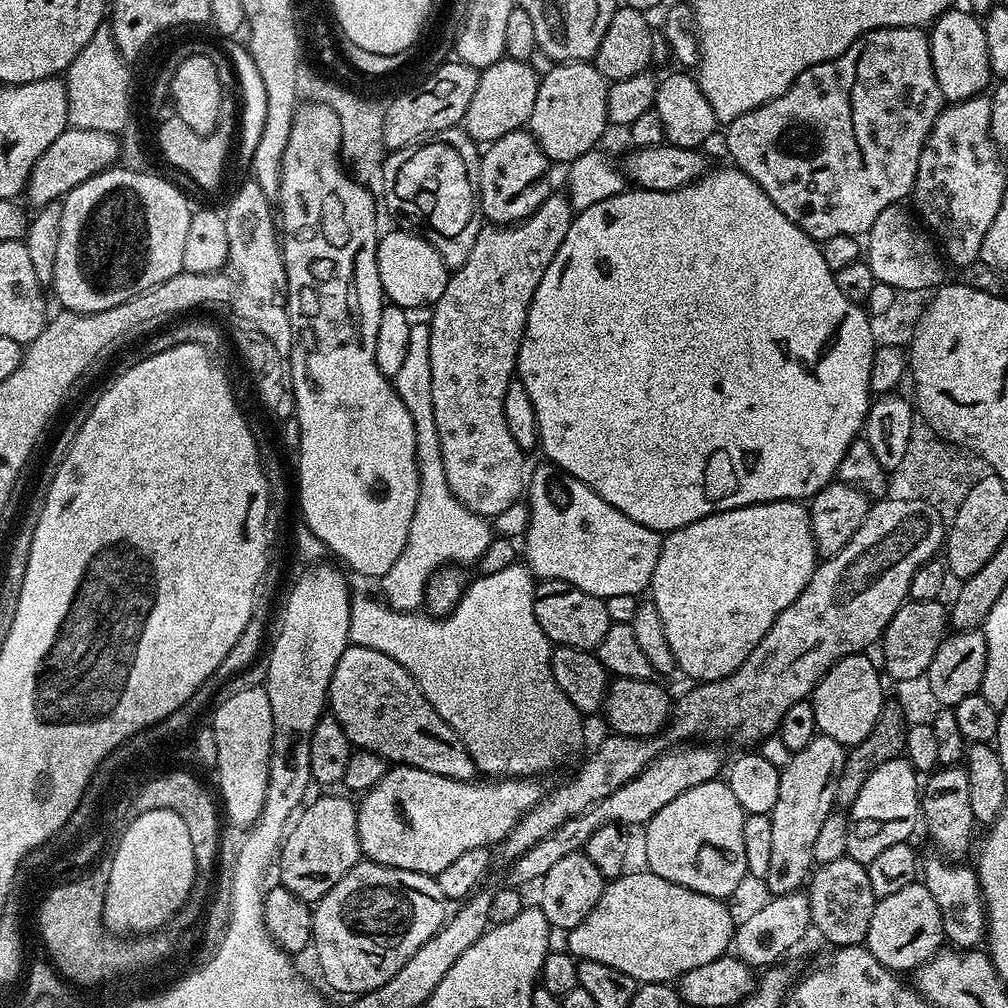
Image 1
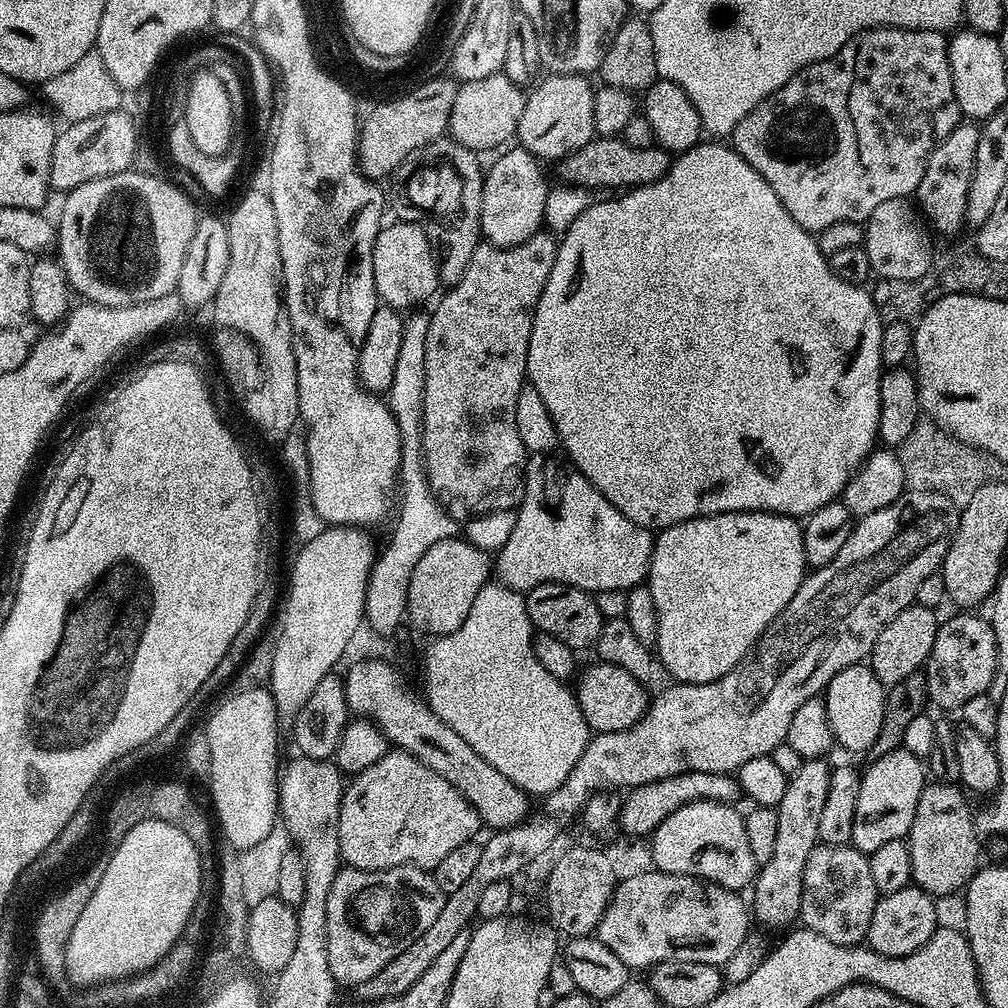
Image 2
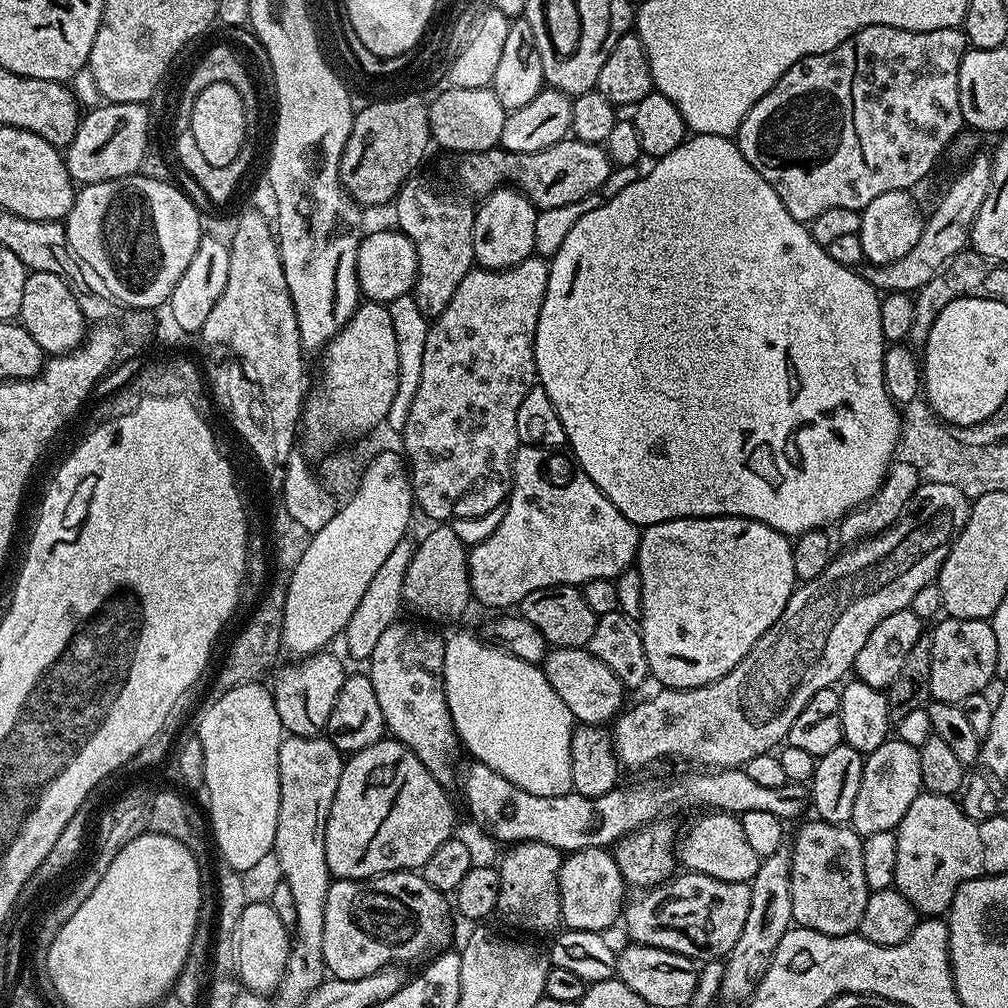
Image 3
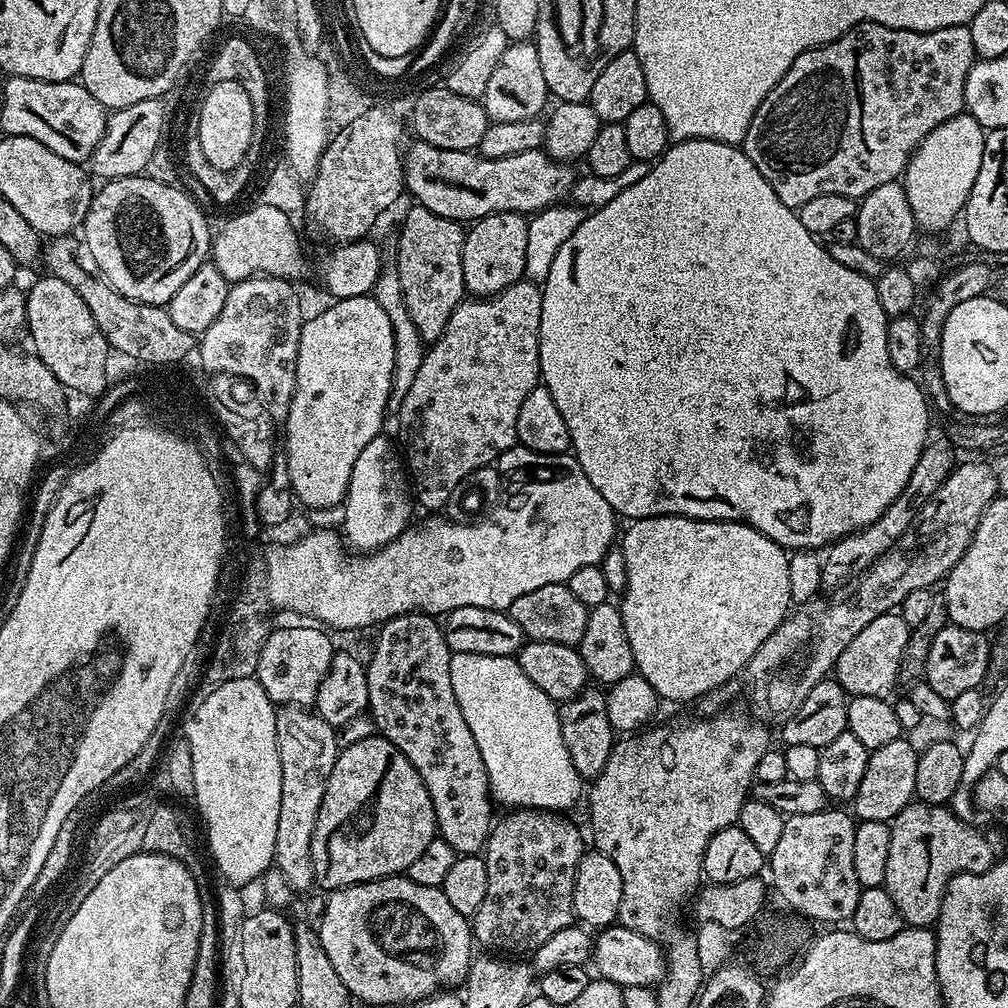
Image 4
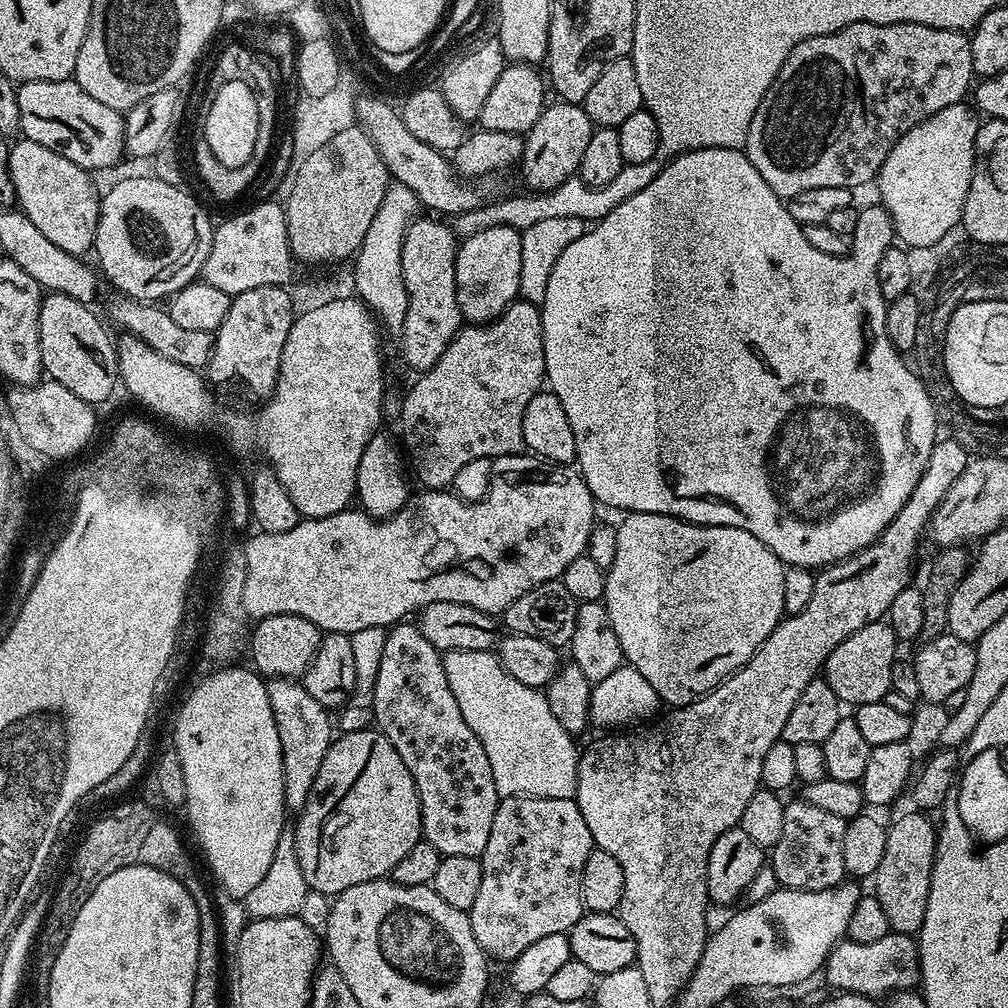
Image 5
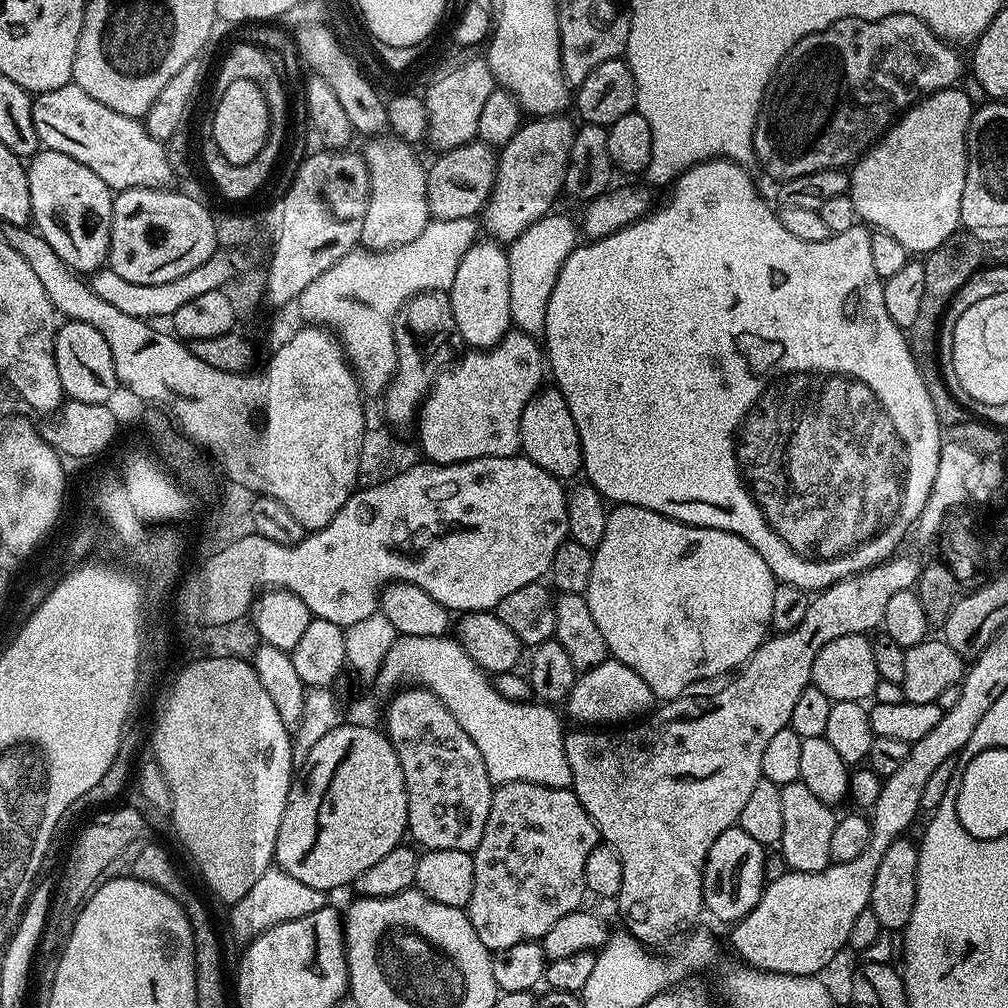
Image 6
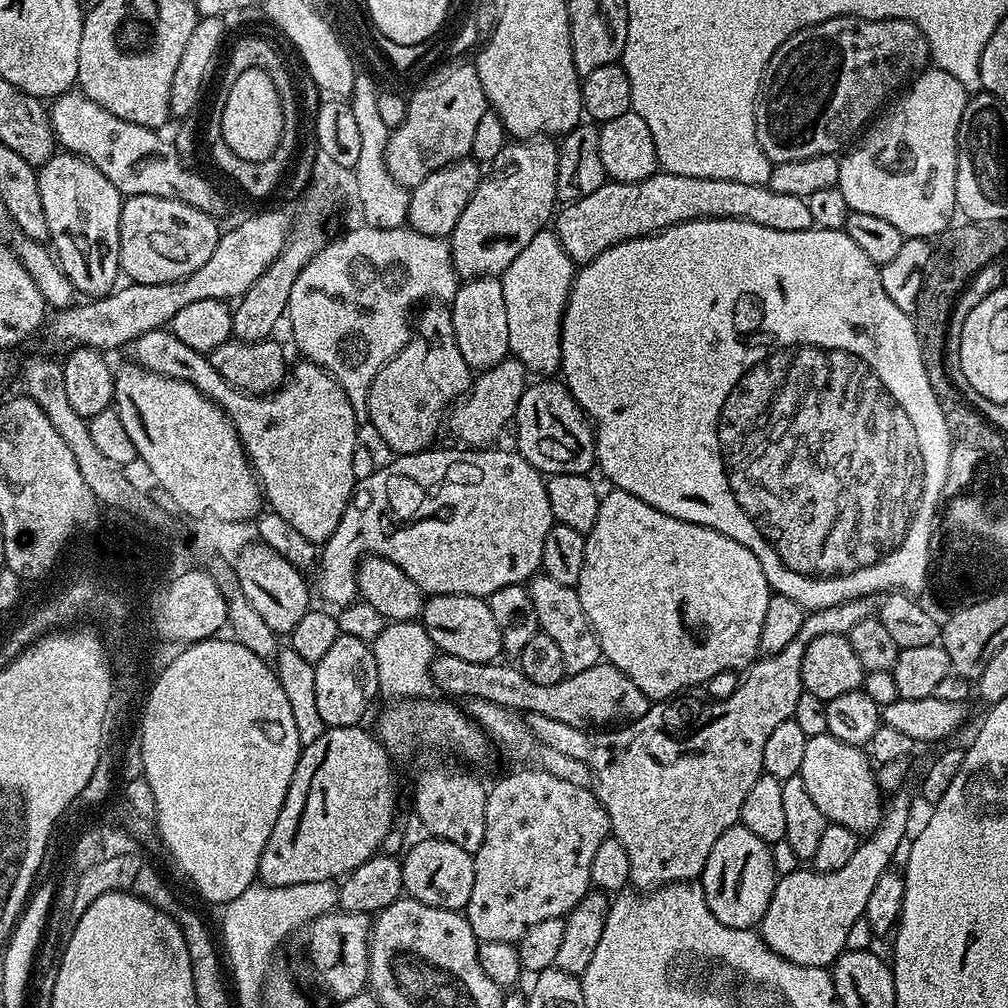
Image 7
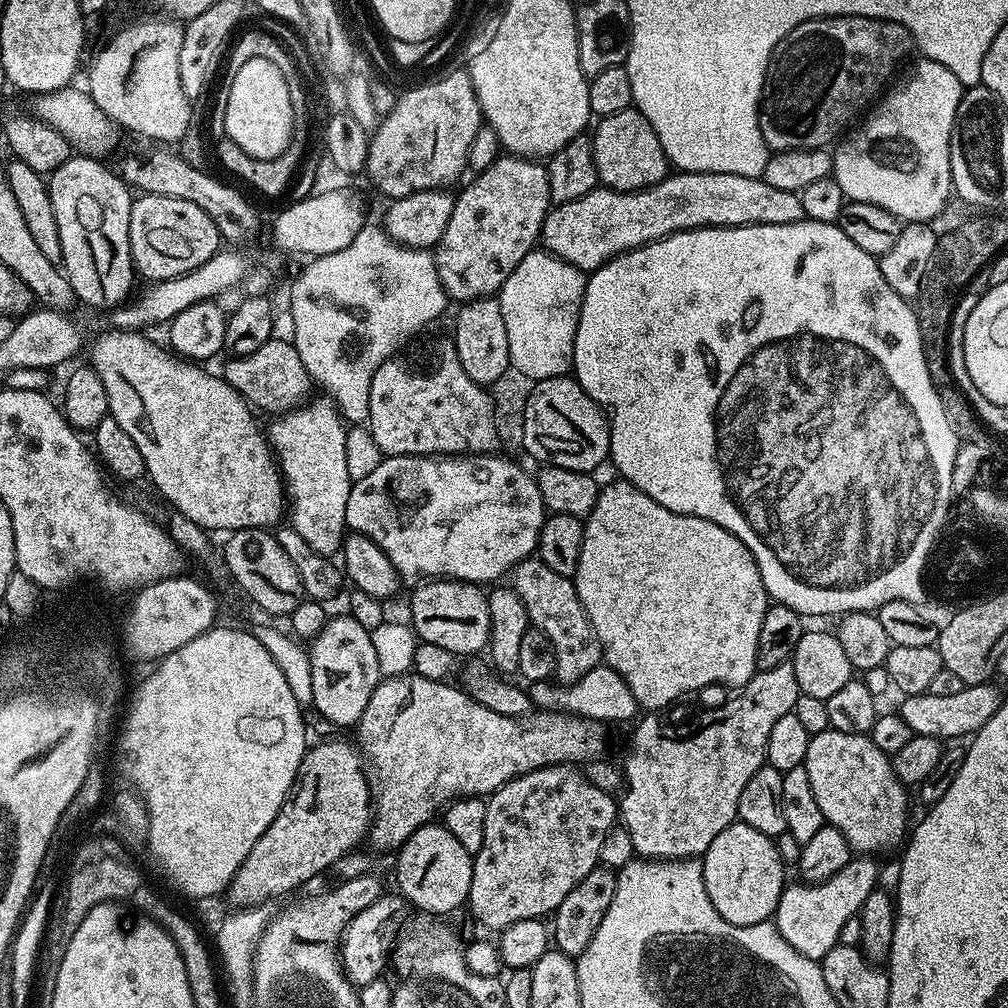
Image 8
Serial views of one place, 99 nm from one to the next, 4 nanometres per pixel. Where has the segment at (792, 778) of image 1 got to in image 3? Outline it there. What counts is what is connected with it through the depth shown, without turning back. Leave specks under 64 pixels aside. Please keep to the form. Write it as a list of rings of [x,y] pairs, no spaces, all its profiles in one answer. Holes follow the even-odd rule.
[[[787,847],[779,848],[774,854],[763,857],[758,866],[758,874],[750,882],[750,914],[746,914],[746,926],[742,926],[742,934],[738,934],[738,942],[734,942],[732,951],[724,960],[725,973],[722,974],[719,995],[728,1000],[743,1002],[754,994],[758,982],[762,982],[762,974],[772,961],[774,950],[778,950],[778,942],[793,927],[792,895],[792,853]]]

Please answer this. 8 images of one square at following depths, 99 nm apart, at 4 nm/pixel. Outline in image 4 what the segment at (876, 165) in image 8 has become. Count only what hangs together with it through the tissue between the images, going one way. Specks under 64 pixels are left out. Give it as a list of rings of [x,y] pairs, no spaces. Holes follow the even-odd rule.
[[[961,114],[930,130],[916,147],[904,170],[902,187],[917,229],[938,232],[957,223],[970,198],[970,190],[974,190],[974,178],[978,178],[978,170],[982,170],[985,135],[985,128],[973,116]]]

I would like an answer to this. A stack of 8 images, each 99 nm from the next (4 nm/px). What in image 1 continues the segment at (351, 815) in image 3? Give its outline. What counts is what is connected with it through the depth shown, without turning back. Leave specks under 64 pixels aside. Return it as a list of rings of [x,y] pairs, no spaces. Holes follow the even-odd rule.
[[[408,764],[389,767],[388,773],[358,800],[356,817],[361,853],[373,864],[385,864],[388,868],[401,868],[435,878],[439,872],[446,870],[446,866],[450,866],[450,862],[466,854],[466,850],[499,845],[514,825],[543,799],[546,792],[541,781],[533,777],[478,781],[446,778],[442,774],[412,768]]]

